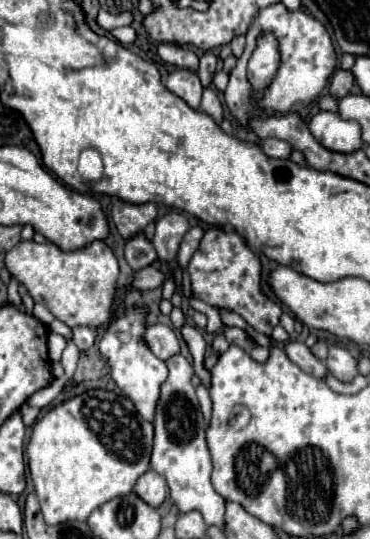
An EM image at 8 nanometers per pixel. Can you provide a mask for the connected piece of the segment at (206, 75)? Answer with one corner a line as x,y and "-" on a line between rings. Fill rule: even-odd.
205,53
205,55
201,57
199,69
197,69
197,75
199,75
203,87
209,87
209,85
211,85
213,75
215,75
215,67
217,67
217,57
215,57
213,53

